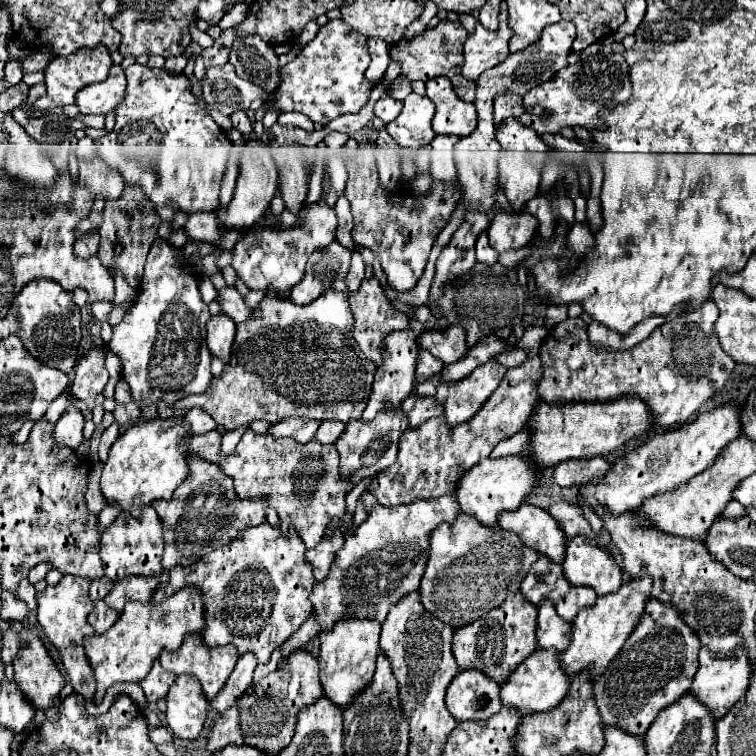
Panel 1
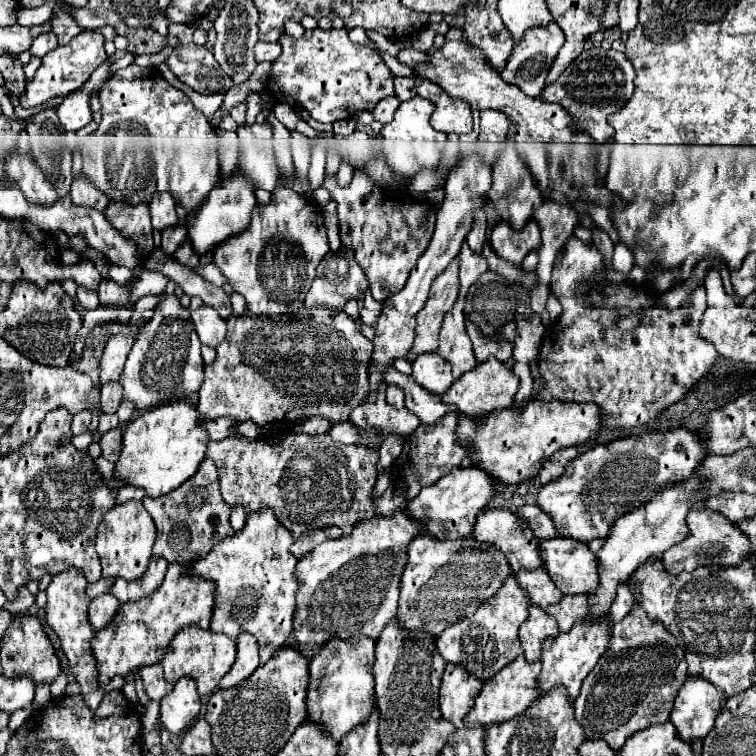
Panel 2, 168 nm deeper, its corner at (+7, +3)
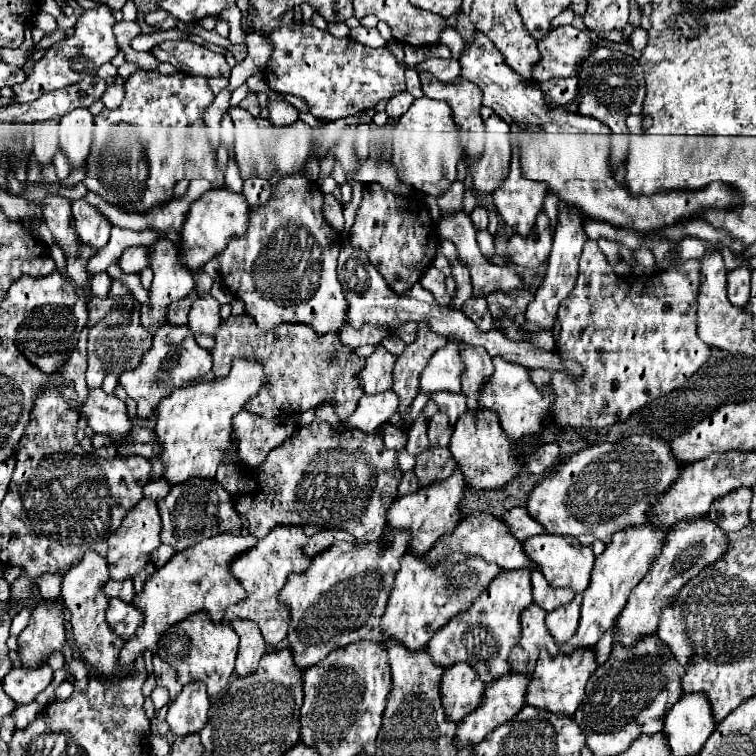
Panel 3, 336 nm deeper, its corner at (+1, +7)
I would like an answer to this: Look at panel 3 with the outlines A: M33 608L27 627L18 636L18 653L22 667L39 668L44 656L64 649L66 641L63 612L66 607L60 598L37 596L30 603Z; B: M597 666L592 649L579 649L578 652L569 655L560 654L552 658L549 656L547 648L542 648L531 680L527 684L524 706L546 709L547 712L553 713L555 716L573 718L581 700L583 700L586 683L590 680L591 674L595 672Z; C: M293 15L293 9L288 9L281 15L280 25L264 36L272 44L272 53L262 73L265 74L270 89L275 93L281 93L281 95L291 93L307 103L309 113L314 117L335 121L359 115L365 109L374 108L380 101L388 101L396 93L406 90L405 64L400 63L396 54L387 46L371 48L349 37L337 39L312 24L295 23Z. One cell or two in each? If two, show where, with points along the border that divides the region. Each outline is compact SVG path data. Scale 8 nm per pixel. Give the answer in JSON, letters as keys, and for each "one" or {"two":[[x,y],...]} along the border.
{"A":"one","B":"one","C":"one"}

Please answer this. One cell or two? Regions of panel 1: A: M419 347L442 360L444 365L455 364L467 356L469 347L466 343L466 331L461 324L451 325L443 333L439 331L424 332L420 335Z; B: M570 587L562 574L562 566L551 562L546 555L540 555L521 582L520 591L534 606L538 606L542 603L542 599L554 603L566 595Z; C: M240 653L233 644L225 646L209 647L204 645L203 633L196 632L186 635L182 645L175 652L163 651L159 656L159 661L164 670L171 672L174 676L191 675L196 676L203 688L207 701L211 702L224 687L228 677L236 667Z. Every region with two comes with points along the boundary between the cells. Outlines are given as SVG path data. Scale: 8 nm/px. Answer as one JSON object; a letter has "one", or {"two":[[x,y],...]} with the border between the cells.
{"A":"one","B":"one","C":"one"}

